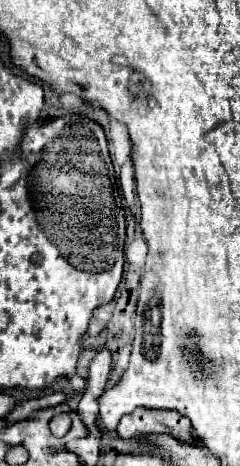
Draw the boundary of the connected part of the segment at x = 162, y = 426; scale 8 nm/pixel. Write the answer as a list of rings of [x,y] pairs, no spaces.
[[[137,407],[133,413],[123,415],[119,423],[119,437],[131,439],[139,433],[167,433],[183,443],[193,443],[197,437],[193,435],[191,421],[181,413],[169,409],[143,409]]]

